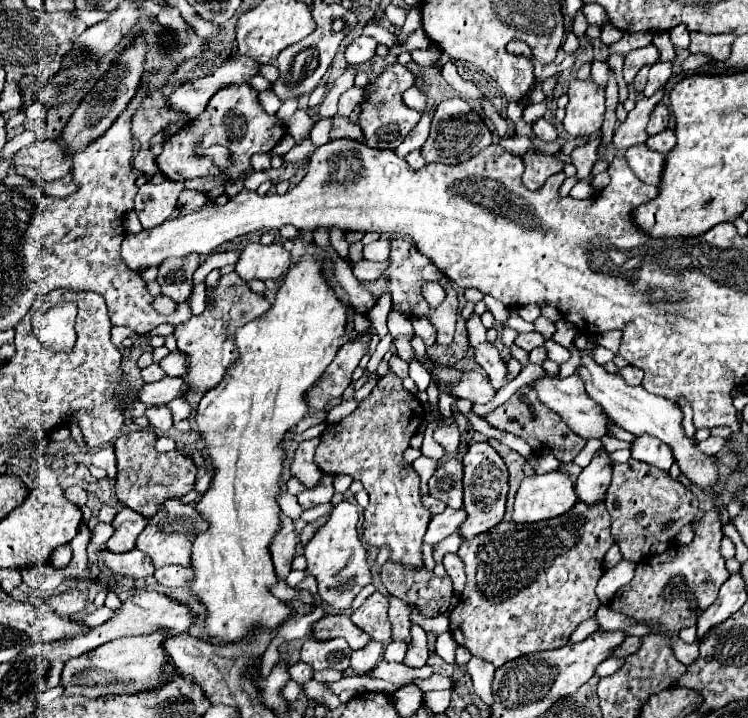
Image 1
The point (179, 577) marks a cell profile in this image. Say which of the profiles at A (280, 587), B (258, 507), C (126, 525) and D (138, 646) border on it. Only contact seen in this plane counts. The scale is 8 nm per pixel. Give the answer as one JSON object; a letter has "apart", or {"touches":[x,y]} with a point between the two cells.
{"A":"apart","B":{"touches":[191,577]},"C":"apart","D":"apart"}

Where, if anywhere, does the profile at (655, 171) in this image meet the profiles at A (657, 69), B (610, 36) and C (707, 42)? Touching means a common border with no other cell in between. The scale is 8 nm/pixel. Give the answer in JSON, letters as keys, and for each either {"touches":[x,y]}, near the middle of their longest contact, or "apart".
{"A":"apart","B":"apart","C":"apart"}

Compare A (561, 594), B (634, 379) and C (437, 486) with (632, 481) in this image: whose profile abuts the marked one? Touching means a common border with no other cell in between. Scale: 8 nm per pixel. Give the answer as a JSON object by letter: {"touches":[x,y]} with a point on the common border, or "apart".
{"A":{"touches":[610,521]},"B":"apart","C":"apart"}

